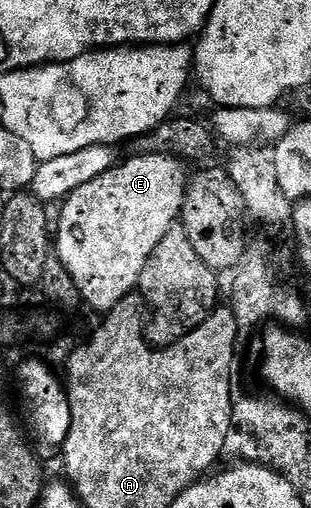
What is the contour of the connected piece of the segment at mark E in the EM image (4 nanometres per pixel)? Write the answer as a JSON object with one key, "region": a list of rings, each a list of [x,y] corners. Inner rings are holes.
{"region":[[[149,154],[124,159],[105,174],[77,186],[62,201],[59,212],[59,229],[53,232],[53,252],[59,256],[65,270],[73,278],[82,296],[82,303],[88,308],[96,308],[100,314],[110,312],[126,296],[132,295],[139,287],[141,270],[145,262],[157,250],[161,238],[169,229],[176,227],[183,211],[183,196],[187,192],[188,173],[183,173],[184,165],[171,154]]]}

